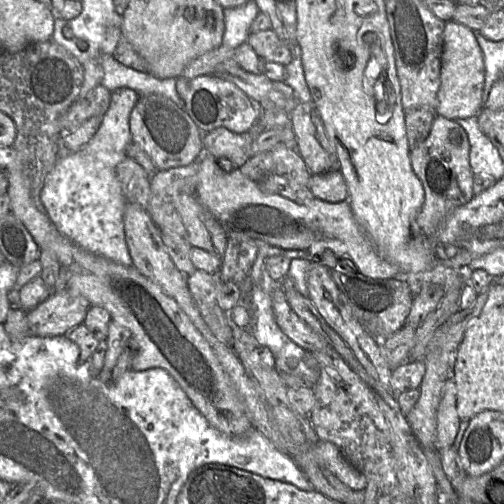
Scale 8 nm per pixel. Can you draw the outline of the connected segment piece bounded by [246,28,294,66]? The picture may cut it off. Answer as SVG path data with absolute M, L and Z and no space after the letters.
M272 28L249 34L246 43L259 57L283 66L289 64L294 58L288 43L283 42Z

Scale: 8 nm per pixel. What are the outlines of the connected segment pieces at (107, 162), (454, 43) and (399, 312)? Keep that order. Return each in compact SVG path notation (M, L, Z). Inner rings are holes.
M119 88L112 91L110 105L95 134L78 151L60 156L57 159L45 179L40 195L48 217L61 234L79 247L124 266L132 266L132 258L124 234L126 200L116 176L116 167L127 156L126 148L132 141L129 119L139 97L140 95L131 88Z
M454 20L445 22L440 77L441 85L437 96L436 115L454 121L478 117L484 108L484 57L474 31Z
M331 269L330 275L345 306L377 342L387 340L405 325L415 296L404 278L373 279L358 272L343 272L339 269Z

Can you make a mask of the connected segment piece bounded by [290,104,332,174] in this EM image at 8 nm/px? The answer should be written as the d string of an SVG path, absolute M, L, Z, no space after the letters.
M298 104L290 113L290 122L296 136L296 149L311 174L321 174L332 169L332 158L320 144L312 113Z

